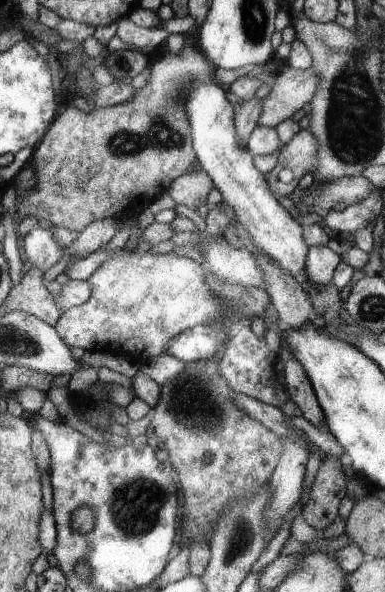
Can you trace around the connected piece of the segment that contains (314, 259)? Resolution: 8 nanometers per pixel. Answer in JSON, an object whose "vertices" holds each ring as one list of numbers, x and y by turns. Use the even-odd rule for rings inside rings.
{"vertices":[[326,246,310,247,306,260,306,272,313,286,324,289,332,285,333,274,341,264,341,258]]}

